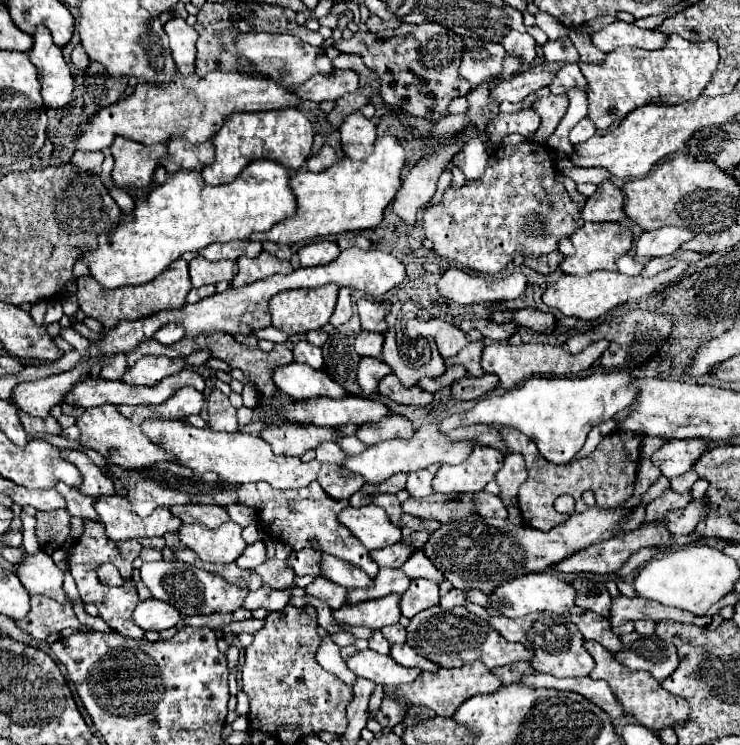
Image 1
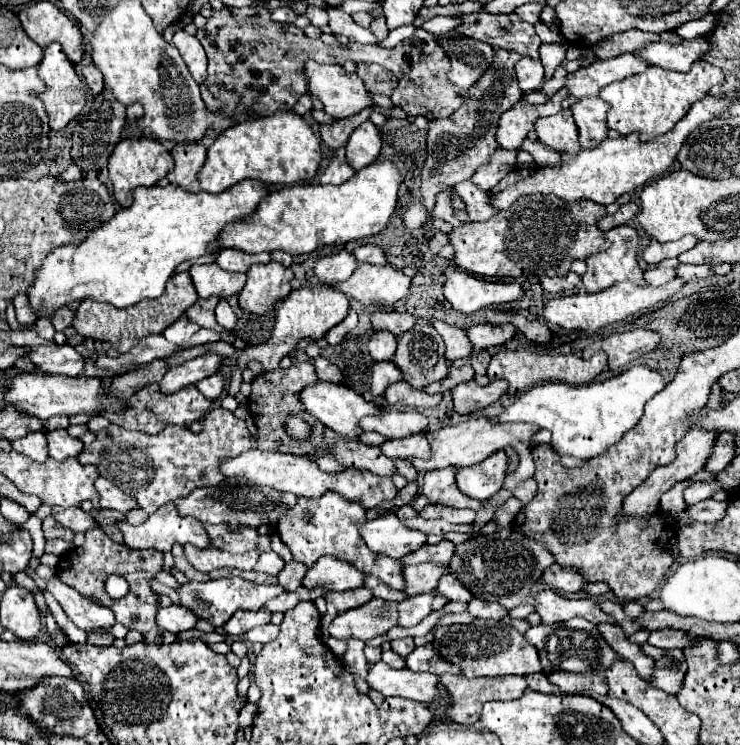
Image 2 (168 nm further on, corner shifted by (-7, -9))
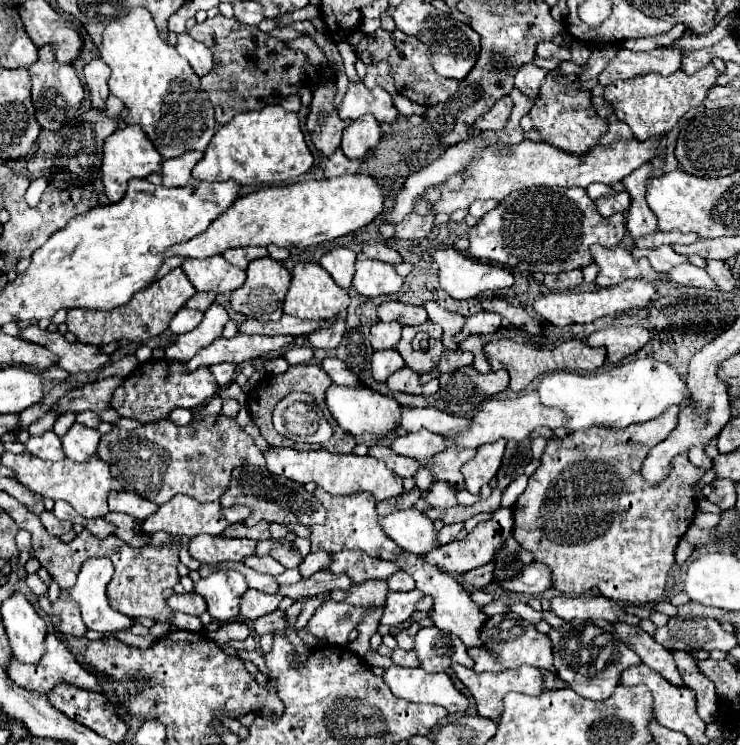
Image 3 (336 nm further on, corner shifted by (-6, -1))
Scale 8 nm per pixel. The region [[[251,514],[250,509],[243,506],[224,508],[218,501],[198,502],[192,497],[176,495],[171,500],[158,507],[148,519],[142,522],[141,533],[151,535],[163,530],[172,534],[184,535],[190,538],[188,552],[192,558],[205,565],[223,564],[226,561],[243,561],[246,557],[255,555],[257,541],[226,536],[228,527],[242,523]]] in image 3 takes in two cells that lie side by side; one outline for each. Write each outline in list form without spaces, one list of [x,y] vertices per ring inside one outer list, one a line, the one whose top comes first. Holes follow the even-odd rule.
[[[176,495],[171,500],[158,507],[148,519],[142,522],[141,533],[151,535],[163,530],[172,534],[184,535],[188,538],[196,537],[200,534],[209,536],[221,536],[226,534],[228,527],[242,523],[251,514],[250,509],[243,506],[233,506],[232,508],[224,508],[220,506],[218,501],[215,502],[198,502],[192,497],[185,495]]]
[[[200,534],[190,538],[188,552],[192,558],[205,565],[223,564],[226,561],[243,561],[255,555],[257,541],[229,538],[226,534],[209,536]]]

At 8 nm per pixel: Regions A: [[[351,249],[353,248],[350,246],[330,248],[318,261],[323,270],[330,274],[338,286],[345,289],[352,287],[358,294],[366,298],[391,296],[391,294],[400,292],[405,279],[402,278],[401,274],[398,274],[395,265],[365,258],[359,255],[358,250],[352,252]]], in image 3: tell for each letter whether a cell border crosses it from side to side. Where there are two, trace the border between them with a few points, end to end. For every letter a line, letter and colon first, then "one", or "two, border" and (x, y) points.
A: two, border (359, 255), (354, 263), (351, 286)

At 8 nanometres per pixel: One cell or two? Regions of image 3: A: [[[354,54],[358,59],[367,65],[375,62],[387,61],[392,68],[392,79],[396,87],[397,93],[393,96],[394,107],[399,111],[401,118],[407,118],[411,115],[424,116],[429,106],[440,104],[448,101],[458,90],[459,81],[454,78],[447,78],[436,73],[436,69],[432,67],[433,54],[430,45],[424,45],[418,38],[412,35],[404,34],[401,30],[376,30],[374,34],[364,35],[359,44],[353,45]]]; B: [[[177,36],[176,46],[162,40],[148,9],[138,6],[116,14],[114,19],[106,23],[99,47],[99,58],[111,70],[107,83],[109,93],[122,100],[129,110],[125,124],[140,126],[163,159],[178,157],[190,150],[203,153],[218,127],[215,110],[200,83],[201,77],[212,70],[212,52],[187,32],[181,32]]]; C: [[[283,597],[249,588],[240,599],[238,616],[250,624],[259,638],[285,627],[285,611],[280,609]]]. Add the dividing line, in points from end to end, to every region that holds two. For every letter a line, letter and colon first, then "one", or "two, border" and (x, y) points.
A: two, border (397, 93), (405, 95), (426, 108)
B: two, border (175, 46), (175, 49), (187, 61), (191, 69), (200, 77)
C: two, border (279, 608), (257, 617), (251, 624)

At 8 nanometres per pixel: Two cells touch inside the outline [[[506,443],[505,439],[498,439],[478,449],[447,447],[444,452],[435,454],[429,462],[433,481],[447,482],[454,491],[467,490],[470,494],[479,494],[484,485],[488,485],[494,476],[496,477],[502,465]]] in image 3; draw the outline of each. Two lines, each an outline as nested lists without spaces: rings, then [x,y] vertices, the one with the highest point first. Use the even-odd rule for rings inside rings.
[[[498,439],[480,446],[474,458],[465,461],[461,466],[465,490],[470,494],[479,494],[484,485],[488,485],[494,476],[496,477],[502,465],[506,443],[505,439]]]
[[[447,447],[444,452],[435,454],[429,462],[433,481],[447,482],[454,491],[465,490],[461,466],[474,458],[477,449]]]

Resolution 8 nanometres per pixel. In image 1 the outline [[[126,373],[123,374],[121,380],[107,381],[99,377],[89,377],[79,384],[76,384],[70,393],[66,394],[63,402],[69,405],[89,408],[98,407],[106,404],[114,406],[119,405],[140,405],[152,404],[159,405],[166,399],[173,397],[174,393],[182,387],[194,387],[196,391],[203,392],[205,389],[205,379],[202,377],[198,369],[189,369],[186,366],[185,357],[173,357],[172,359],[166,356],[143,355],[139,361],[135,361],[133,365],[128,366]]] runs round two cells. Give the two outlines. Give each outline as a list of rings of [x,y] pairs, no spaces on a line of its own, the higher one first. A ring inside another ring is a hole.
[[[147,354],[128,366],[121,380],[127,385],[154,387],[164,378],[185,368],[187,368],[185,357],[170,359],[166,356]]]
[[[185,368],[179,371],[179,373],[174,373],[164,378],[160,383],[154,385],[154,387],[127,385],[127,383],[122,382],[122,380],[107,381],[99,377],[89,377],[89,379],[76,384],[72,390],[70,390],[70,393],[66,394],[63,402],[73,406],[83,407],[85,410],[106,404],[112,404],[114,406],[123,404],[130,406],[140,404],[159,405],[163,401],[166,401],[166,399],[173,397],[174,393],[177,393],[178,389],[182,389],[182,387],[194,387],[196,391],[203,392],[205,390],[205,379],[202,376],[198,369]]]

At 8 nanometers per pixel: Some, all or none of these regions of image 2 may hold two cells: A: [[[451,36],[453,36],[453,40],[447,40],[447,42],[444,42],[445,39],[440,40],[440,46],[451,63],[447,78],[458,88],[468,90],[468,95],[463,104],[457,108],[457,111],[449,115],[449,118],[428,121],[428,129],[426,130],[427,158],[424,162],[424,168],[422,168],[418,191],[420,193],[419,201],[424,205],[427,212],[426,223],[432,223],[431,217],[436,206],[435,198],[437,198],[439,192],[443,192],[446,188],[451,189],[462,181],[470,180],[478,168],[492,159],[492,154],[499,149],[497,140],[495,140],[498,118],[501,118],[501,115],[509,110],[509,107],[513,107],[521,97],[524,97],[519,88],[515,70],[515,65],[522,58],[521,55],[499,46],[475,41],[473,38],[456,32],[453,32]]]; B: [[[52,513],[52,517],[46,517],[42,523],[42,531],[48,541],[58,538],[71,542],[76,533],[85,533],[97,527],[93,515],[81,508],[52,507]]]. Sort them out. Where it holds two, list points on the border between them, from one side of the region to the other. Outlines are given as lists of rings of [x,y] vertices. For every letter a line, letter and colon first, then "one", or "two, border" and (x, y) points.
A: two, border (492, 45), (492, 59), (480, 77), (467, 89)
B: two, border (52, 517), (64, 526), (75, 533)

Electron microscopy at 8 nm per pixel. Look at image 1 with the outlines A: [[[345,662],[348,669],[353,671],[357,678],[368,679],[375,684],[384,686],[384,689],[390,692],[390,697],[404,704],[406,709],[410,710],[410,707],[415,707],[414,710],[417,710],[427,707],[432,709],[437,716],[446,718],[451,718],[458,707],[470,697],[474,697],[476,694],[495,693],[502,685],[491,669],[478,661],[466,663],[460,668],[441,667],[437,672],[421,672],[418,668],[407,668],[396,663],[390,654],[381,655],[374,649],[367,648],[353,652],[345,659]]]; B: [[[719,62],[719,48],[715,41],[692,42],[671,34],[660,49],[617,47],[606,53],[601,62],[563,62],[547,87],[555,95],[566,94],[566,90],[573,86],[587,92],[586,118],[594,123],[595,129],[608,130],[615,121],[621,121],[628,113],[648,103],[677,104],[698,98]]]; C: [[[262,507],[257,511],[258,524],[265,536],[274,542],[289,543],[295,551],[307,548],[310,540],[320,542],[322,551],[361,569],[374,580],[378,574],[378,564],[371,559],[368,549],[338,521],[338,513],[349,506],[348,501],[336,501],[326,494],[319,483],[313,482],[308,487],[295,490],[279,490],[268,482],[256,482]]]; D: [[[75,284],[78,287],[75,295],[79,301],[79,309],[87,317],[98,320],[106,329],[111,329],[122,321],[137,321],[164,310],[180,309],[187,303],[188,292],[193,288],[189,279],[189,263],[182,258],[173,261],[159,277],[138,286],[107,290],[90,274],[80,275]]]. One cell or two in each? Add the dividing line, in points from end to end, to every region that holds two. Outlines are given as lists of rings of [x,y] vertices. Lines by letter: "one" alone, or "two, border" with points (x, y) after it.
A: two, border (421, 672), (411, 682), (398, 684), (389, 691)
B: two, border (579, 63), (578, 66), (585, 79), (587, 91)
C: one
D: one

